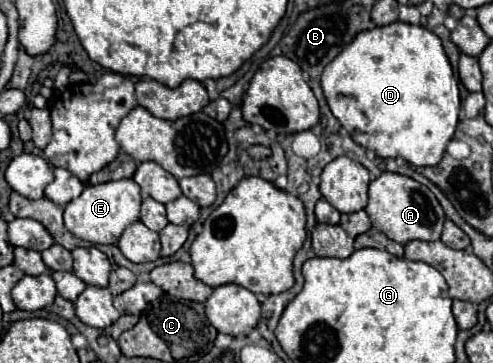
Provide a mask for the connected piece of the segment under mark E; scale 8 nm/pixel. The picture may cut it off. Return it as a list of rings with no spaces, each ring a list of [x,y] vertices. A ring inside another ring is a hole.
[[[132,178],[84,186],[84,192],[64,206],[64,226],[74,236],[92,244],[116,244],[124,228],[140,218],[140,188]]]

